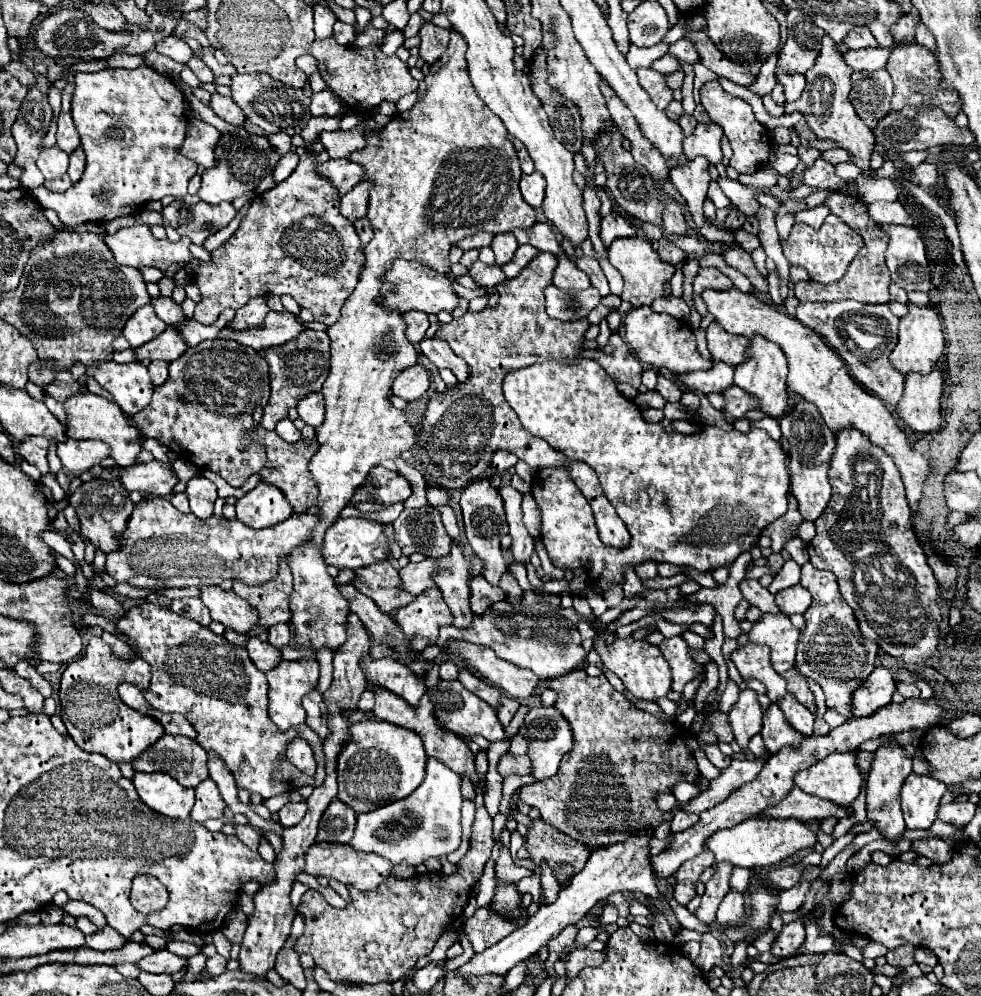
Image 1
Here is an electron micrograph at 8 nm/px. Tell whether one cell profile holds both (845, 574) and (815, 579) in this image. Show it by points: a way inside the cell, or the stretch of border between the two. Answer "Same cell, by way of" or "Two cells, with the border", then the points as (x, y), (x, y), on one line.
Two cells, with the border (809, 561), (812, 563), (812, 566), (830, 571), (836, 577), (840, 592), (848, 606), (854, 611), (859, 627)

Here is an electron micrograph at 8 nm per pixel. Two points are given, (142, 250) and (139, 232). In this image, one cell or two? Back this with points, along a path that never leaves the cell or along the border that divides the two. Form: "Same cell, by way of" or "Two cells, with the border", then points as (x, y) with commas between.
Same cell, by way of (146, 246)

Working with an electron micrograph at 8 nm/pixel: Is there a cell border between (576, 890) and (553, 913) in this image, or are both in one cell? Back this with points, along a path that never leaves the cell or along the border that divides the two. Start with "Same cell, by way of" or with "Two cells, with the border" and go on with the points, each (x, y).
Same cell, by way of (565, 904)

